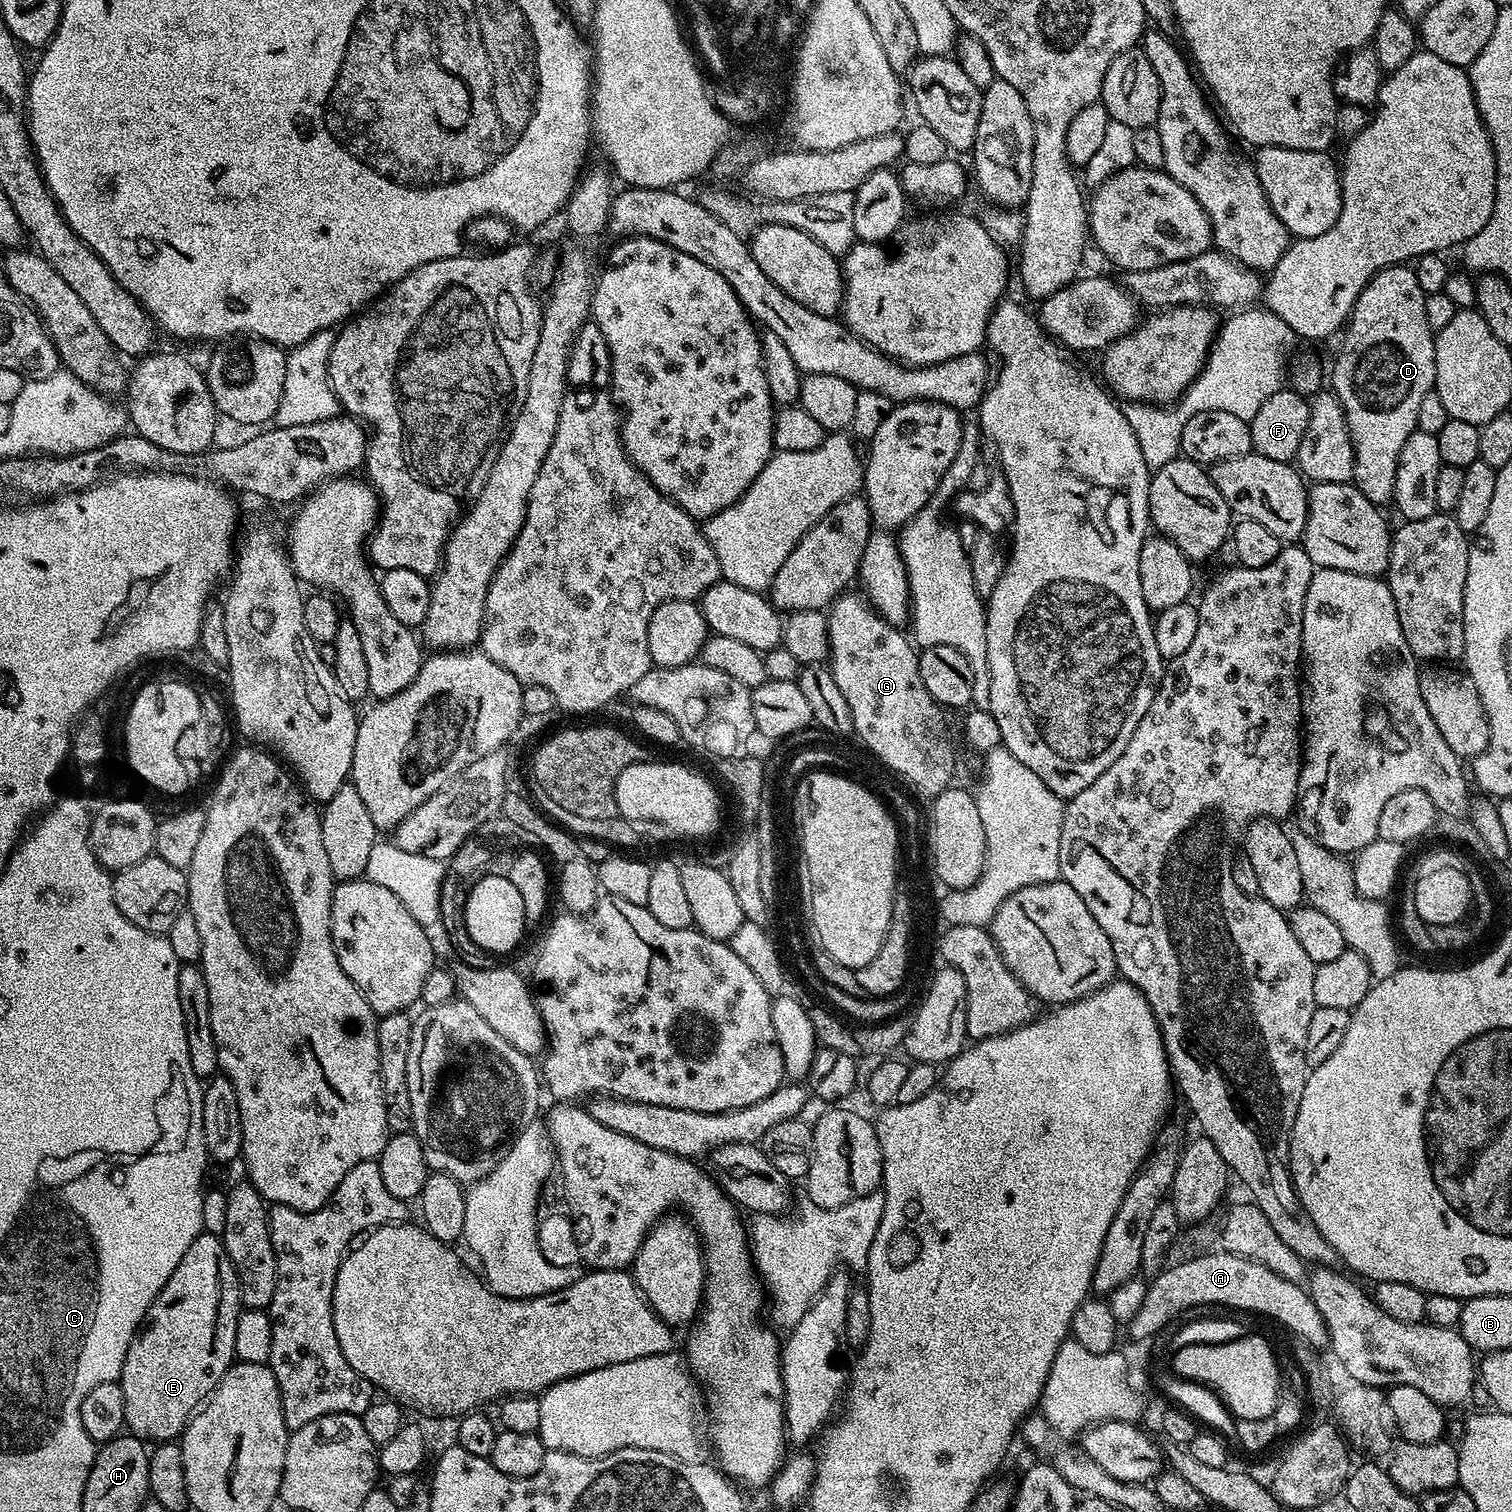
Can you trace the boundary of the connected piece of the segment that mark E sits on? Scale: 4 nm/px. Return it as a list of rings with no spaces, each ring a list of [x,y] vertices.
[[[201,1234],[198,1238],[194,1238],[194,1242],[190,1242],[190,1250],[186,1250],[186,1254],[182,1254],[182,1262],[178,1262],[178,1270],[174,1270],[174,1274],[170,1274],[170,1282],[166,1282],[166,1286],[162,1286],[162,1290],[148,1307],[148,1315],[144,1317],[140,1331],[136,1333],[126,1350],[126,1362],[122,1366],[122,1374],[118,1383],[126,1398],[124,1423],[131,1435],[138,1436],[145,1442],[172,1442],[183,1433],[189,1420],[196,1415],[204,1401],[212,1395],[212,1391],[220,1384],[220,1379],[228,1374],[229,1368],[234,1363],[234,1326],[241,1311],[240,1283],[236,1280],[236,1271],[224,1249],[223,1239],[216,1234]]]

